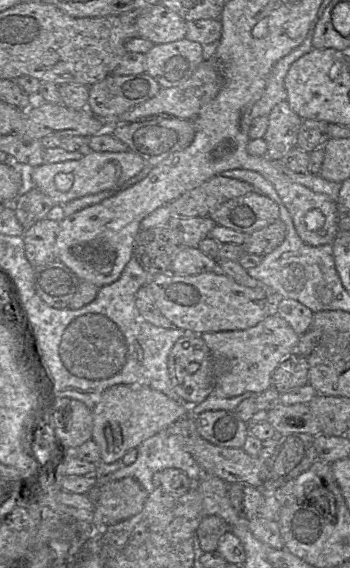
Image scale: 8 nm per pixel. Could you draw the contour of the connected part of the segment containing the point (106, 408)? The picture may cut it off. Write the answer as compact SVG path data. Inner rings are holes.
M118 384L108 388L92 410L92 440L100 447L101 462L115 463L131 449L166 429L177 420L191 415L189 406L169 398L146 385Z

